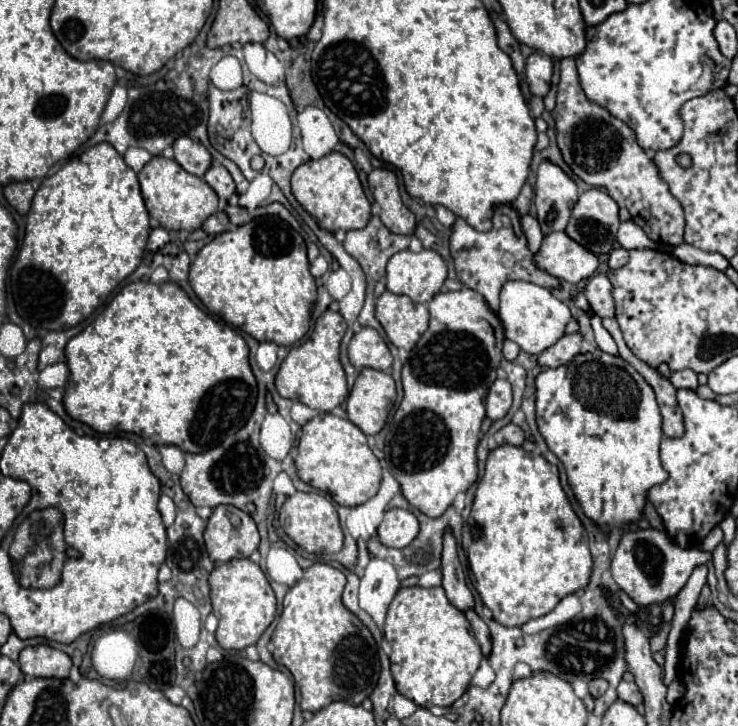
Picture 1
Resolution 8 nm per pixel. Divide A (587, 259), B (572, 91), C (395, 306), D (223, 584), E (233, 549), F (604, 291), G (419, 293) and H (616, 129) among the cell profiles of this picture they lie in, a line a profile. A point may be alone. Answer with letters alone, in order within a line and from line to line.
A
B H
C
D
E
F
G

